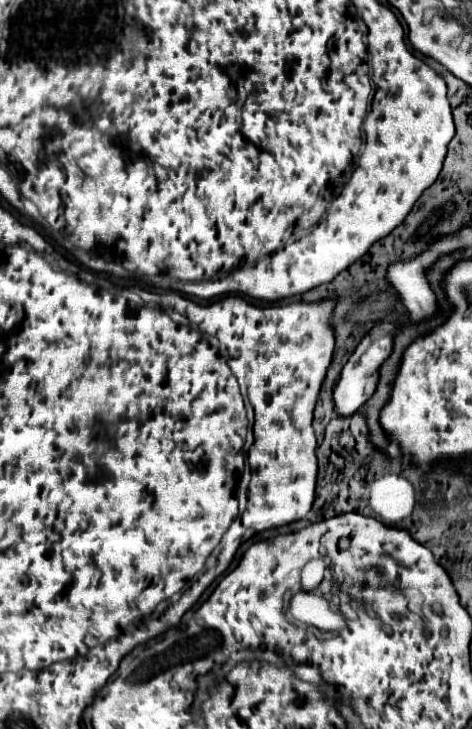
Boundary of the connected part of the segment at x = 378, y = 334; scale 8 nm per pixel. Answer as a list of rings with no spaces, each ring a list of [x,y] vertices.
[[[378,323],[376,327],[372,327],[364,339],[358,343],[358,347],[354,349],[354,353],[350,355],[348,363],[342,367],[338,381],[334,385],[332,391],[332,401],[334,401],[334,411],[340,417],[350,417],[354,415],[376,391],[376,383],[378,383],[378,367],[384,363],[384,359],[388,359],[388,355],[392,353],[392,337],[396,333],[394,323]]]

